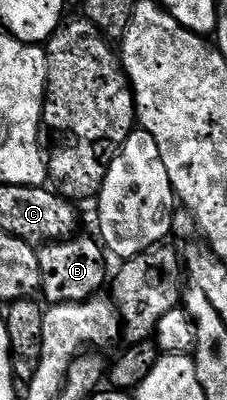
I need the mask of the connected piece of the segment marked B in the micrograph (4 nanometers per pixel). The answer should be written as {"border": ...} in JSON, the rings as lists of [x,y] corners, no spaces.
{"border":[[[81,236],[54,239],[37,249],[41,272],[40,296],[49,305],[62,305],[68,301],[87,301],[104,290],[101,288],[105,285],[106,250],[96,236],[93,236],[94,238]]]}

